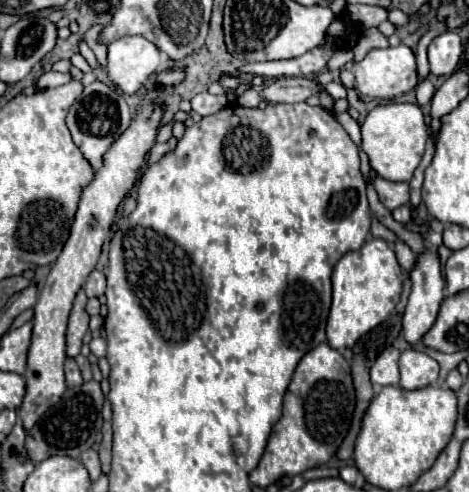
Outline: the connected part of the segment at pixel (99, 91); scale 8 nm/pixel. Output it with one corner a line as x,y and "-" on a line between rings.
101,81
87,85
67,113
67,127
71,131
71,137
95,171
103,163
103,153
127,129
129,123
131,123
131,109
125,103
123,95

